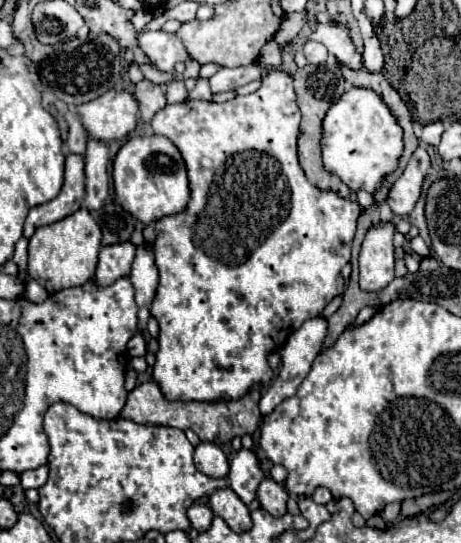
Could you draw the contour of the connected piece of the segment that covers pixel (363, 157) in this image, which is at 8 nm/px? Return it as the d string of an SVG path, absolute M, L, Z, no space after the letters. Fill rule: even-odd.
M350 88L330 110L326 112L324 124L322 124L322 158L324 168L332 174L338 174L344 184L348 184L350 190L364 188L368 192L374 192L382 176L392 172L398 164L398 158L402 154L402 128L398 126L396 118L390 114L390 110L384 106L382 98L376 96L372 90L366 88Z

